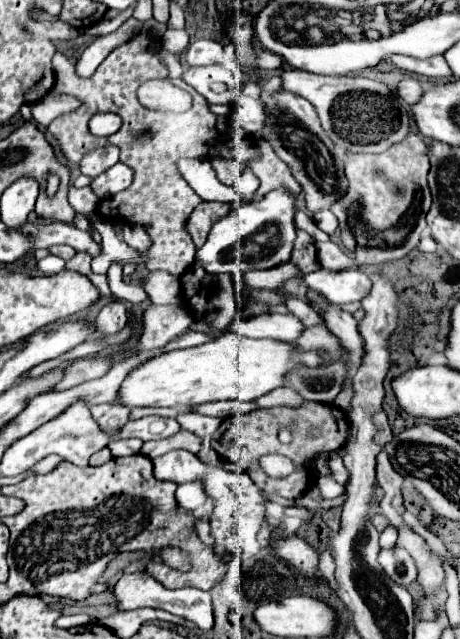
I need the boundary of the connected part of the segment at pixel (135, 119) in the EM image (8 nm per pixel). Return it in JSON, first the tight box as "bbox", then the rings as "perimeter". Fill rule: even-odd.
{"bbox":[47,34,253,276],"perimeter":[[[137,34],[133,40],[113,50],[99,64],[95,74],[87,80],[79,78],[75,74],[75,64],[57,52],[53,56],[53,70],[55,70],[53,94],[73,96],[81,102],[81,106],[71,114],[57,116],[47,130],[49,134],[53,134],[63,156],[69,162],[79,162],[83,152],[97,146],[115,144],[121,148],[121,162],[125,162],[135,170],[135,182],[127,190],[101,202],[99,214],[103,212],[101,214],[103,218],[111,216],[115,218],[117,214],[123,214],[129,222],[145,226],[153,238],[153,246],[147,252],[149,256],[147,270],[165,270],[173,276],[179,276],[183,274],[183,270],[191,266],[195,252],[193,240],[183,226],[187,222],[189,212],[193,212],[193,208],[201,202],[201,198],[191,190],[191,186],[179,174],[175,166],[177,158],[227,156],[239,160],[241,164],[247,164],[253,152],[251,152],[251,140],[247,140],[247,134],[241,128],[217,128],[217,126],[229,126],[229,118],[211,114],[207,100],[199,92],[195,92],[189,84],[185,84],[181,78],[173,80],[173,84],[181,86],[193,96],[193,108],[181,114],[171,114],[171,112],[151,112],[139,104],[137,88],[145,80],[169,78],[165,64],[153,54],[147,54],[151,44],[153,40],[149,34]],[[95,112],[117,112],[123,120],[123,128],[107,138],[97,138],[89,134],[87,122]]]}

